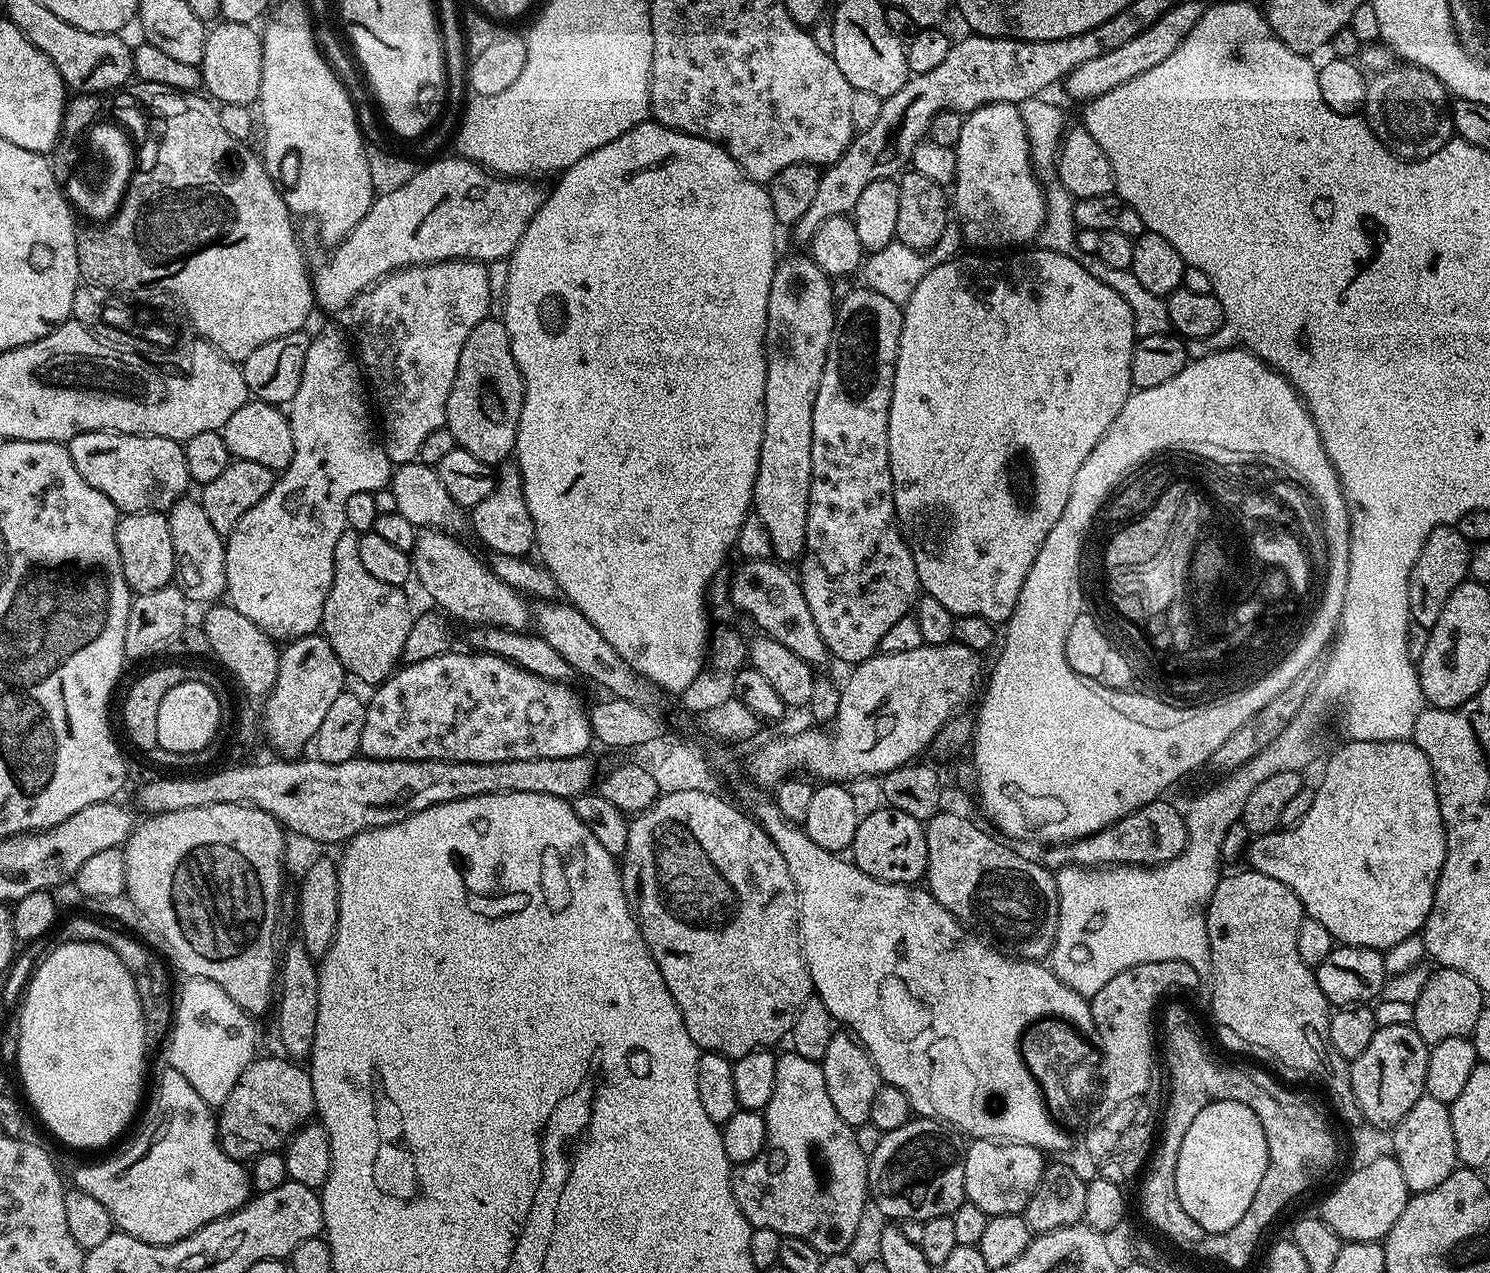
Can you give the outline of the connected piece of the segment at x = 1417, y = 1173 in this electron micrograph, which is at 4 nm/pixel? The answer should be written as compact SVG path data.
M1422 1095L1414 1106L1410 1106L1410 1114L1402 1118L1391 1129L1391 1155L1396 1157L1398 1166L1402 1166L1402 1178L1406 1178L1409 1193L1434 1190L1458 1167L1456 1147L1454 1146L1454 1126L1450 1126L1449 1105L1438 1102L1438 1098Z

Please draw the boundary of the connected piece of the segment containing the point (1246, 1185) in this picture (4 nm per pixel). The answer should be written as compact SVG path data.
M1216 1104L1216 1108L1208 1108L1208 1112L1192 1124L1192 1132L1188 1132L1188 1140L1184 1140L1184 1152L1180 1152L1180 1200L1184 1200L1184 1208L1188 1208L1200 1224L1204 1224L1204 1234L1225 1232L1238 1226L1240 1212L1250 1208L1254 1194L1258 1194L1267 1160L1266 1134L1258 1115L1248 1106L1240 1108L1240 1104Z

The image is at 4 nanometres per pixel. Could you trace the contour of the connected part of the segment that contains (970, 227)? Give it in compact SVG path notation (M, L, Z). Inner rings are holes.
M988 103L986 106L979 107L974 112L967 113L964 119L962 132L959 135L959 140L954 146L956 150L955 158L955 178L952 183L952 208L958 224L962 230L963 241L967 245L978 246L980 250L998 250L1000 246L1010 246L1014 248L1022 246L1022 244L1028 240L1033 241L1039 233L1041 227L1044 224L1046 214L1046 198L1044 188L1036 182L1036 170L1032 158L1030 157L1030 144L1027 138L1027 132L1025 125L1023 124L1023 118L1021 118L1019 107L1010 103Z

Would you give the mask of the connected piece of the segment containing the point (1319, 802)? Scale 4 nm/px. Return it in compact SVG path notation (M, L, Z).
M1411 739L1406 740L1348 740L1328 760L1324 768L1324 777L1320 784L1315 785L1314 806L1292 828L1284 828L1275 832L1267 832L1264 836L1257 836L1249 843L1246 853L1247 867L1258 874L1266 874L1266 878L1278 878L1282 886L1290 886L1304 907L1305 913L1311 919L1322 922L1326 930L1330 930L1333 941L1353 948L1378 948L1387 950L1393 948L1398 942L1417 935L1423 929L1426 918L1432 909L1436 883L1446 858L1448 843L1444 833L1444 823L1440 813L1440 803L1436 793L1434 774L1430 766L1430 758L1422 754L1422 750Z

